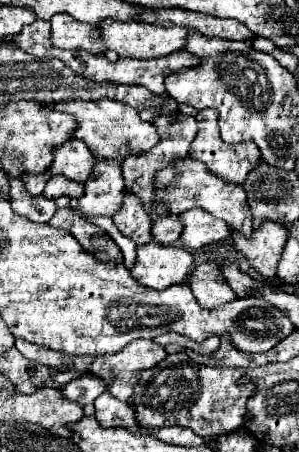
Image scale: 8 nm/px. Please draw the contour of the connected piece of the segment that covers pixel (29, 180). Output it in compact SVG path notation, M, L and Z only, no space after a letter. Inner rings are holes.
M48 172L42 174L22 174L20 180L24 182L24 188L30 196L40 196L44 192L44 186L48 182Z

